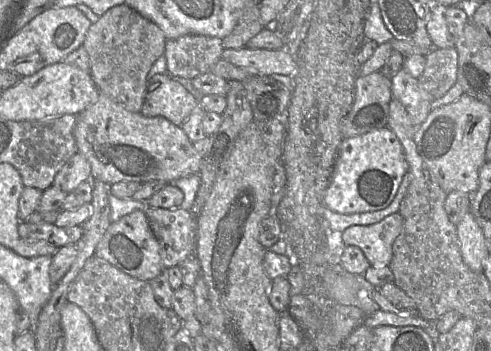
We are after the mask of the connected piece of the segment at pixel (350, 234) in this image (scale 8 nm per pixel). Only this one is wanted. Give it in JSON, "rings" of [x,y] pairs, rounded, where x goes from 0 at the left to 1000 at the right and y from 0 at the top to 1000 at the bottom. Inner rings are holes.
{"rings":[[[807,604],[764,638],[709,647],[697,661],[697,684],[705,701],[733,707],[756,755],[792,758],[800,729],[800,692],[819,647],[821,621]]]}

